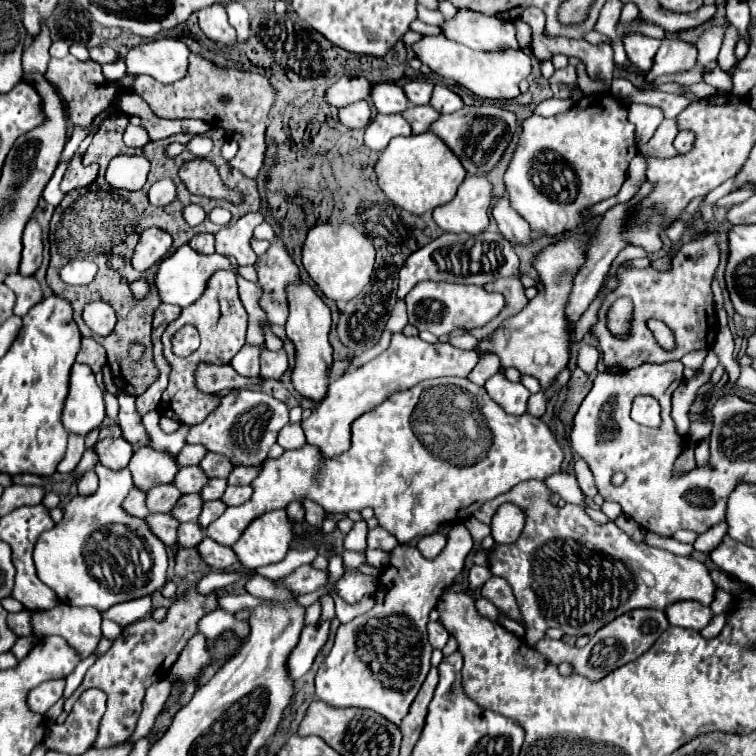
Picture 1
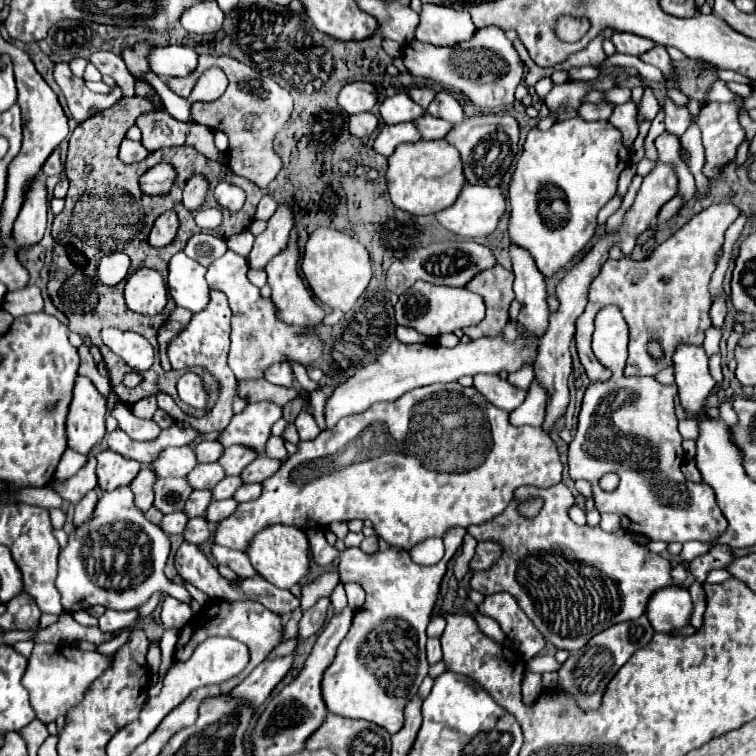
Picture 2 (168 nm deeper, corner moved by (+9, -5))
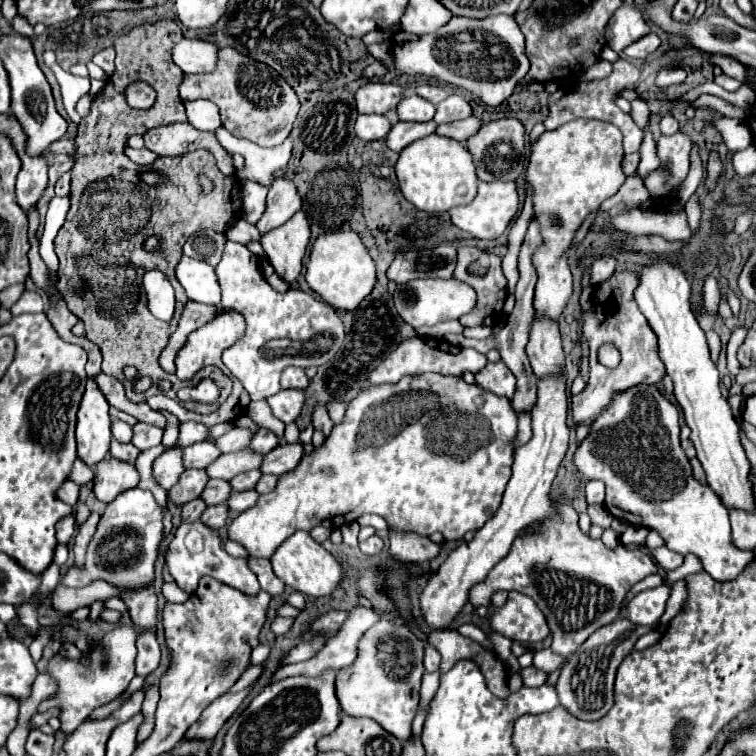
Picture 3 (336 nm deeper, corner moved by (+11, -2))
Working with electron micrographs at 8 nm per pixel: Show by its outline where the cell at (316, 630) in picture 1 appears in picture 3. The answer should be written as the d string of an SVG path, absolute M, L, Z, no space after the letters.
M249 688L239 692L239 694L223 694L223 696L219 696L213 704L209 704L209 708L205 708L201 718L185 732L185 738L187 740L209 740L209 738L215 738L219 728L239 708L239 704L243 702L243 698L247 694L249 694Z

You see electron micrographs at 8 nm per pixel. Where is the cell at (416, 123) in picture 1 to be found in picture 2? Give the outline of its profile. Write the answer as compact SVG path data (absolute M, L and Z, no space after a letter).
M429 113L415 119L415 125L417 125L423 139L443 139L447 135L447 131L453 127L451 123L447 123L443 119L437 119L437 117L429 115Z

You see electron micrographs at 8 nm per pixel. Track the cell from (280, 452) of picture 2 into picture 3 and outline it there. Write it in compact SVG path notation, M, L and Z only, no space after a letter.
M265 400L251 401L247 406L247 414L258 425L271 430L279 438L284 437L285 424L273 416L270 407Z

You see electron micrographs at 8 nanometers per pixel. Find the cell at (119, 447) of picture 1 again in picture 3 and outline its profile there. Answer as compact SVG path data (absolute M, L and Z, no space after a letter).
M105 458L101 464L95 466L95 480L93 480L93 492L97 500L109 504L113 502L121 492L135 488L139 484L139 472L133 464L121 464L121 460Z

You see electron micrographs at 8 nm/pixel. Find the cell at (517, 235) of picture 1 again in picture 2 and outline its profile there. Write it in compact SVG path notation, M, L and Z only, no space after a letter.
M515 243L509 245L509 257L513 263L515 273L515 295L521 303L519 311L519 323L525 325L529 333L535 337L543 335L543 329L547 329L549 309L547 309L547 291L545 291L545 277L537 269L535 259L531 253L523 247L517 247Z

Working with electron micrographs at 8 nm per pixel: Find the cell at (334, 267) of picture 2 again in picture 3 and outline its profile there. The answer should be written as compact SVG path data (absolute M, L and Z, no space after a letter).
M327 232L321 234L309 254L307 260L307 272L305 280L327 304L339 308L339 310L355 310L373 290L377 282L375 264L363 246L357 232Z

